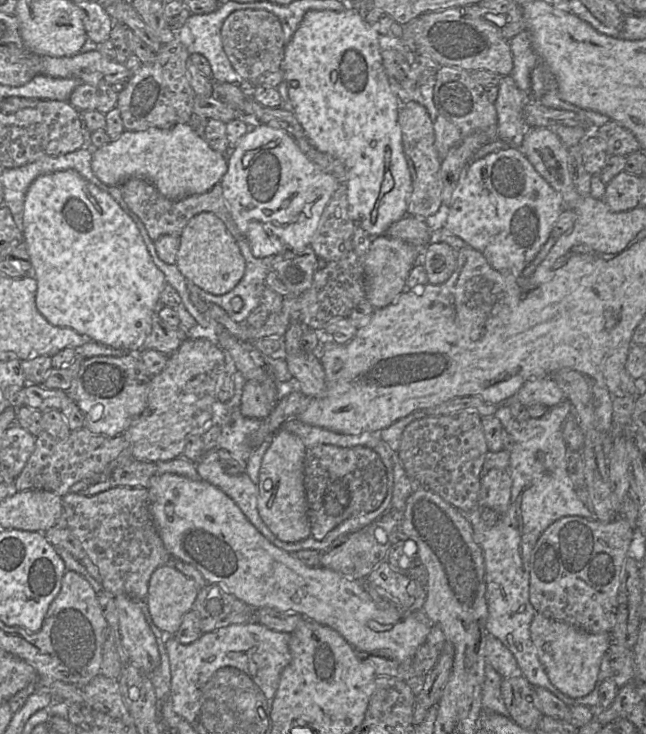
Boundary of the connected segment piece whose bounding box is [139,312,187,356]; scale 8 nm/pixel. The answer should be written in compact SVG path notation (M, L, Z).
M155 312L152 316L151 333L146 337L139 351L154 349L171 356L187 338L185 332L181 326L168 325L160 318L158 312Z

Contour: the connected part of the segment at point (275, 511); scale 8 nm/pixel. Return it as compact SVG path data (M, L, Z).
M279 429L265 452L258 488L258 513L271 533L280 541L296 543L311 536L308 504L304 486L304 461L307 447L295 434Z

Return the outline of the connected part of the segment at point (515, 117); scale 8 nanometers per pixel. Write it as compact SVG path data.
M511 76L502 77L497 87L498 95L494 108L497 114L498 139L477 150L468 164L507 147L520 148L526 130L523 107L528 102L528 94L516 86Z

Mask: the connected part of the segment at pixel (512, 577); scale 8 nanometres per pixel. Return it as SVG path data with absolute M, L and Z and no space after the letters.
M567 399L548 408L543 416L529 417L525 421L517 421L508 406L499 406L494 415L514 441L507 468L512 479L509 508L500 515L494 526L483 522L479 505L471 511L460 512L470 522L474 540L483 551L488 634L497 638L512 653L522 676L532 686L546 688L568 706L586 705L599 708L600 686L605 679L612 676L607 652L602 657L594 689L584 697L571 698L549 681L530 635L530 625L537 612L529 600L530 558L536 542L541 534L560 518L580 516L597 520L577 496L567 471L568 448L562 436L562 425L572 413L572 405Z

